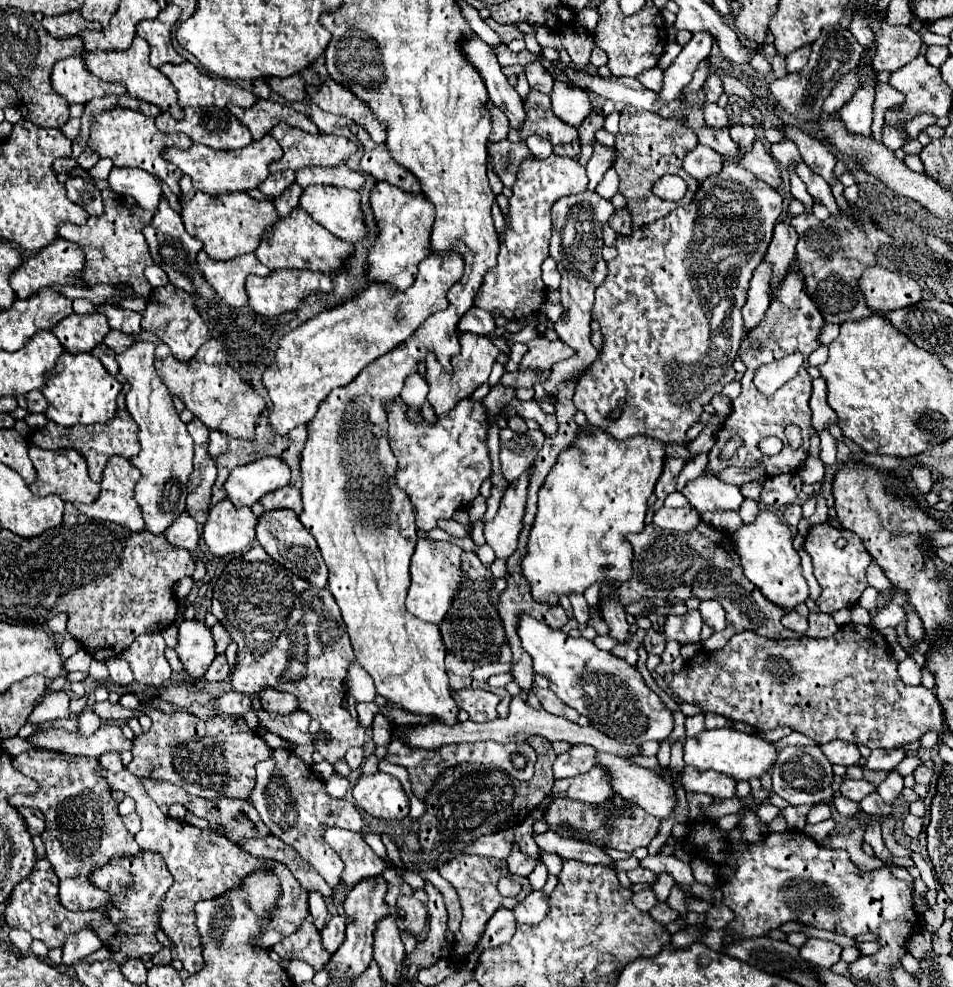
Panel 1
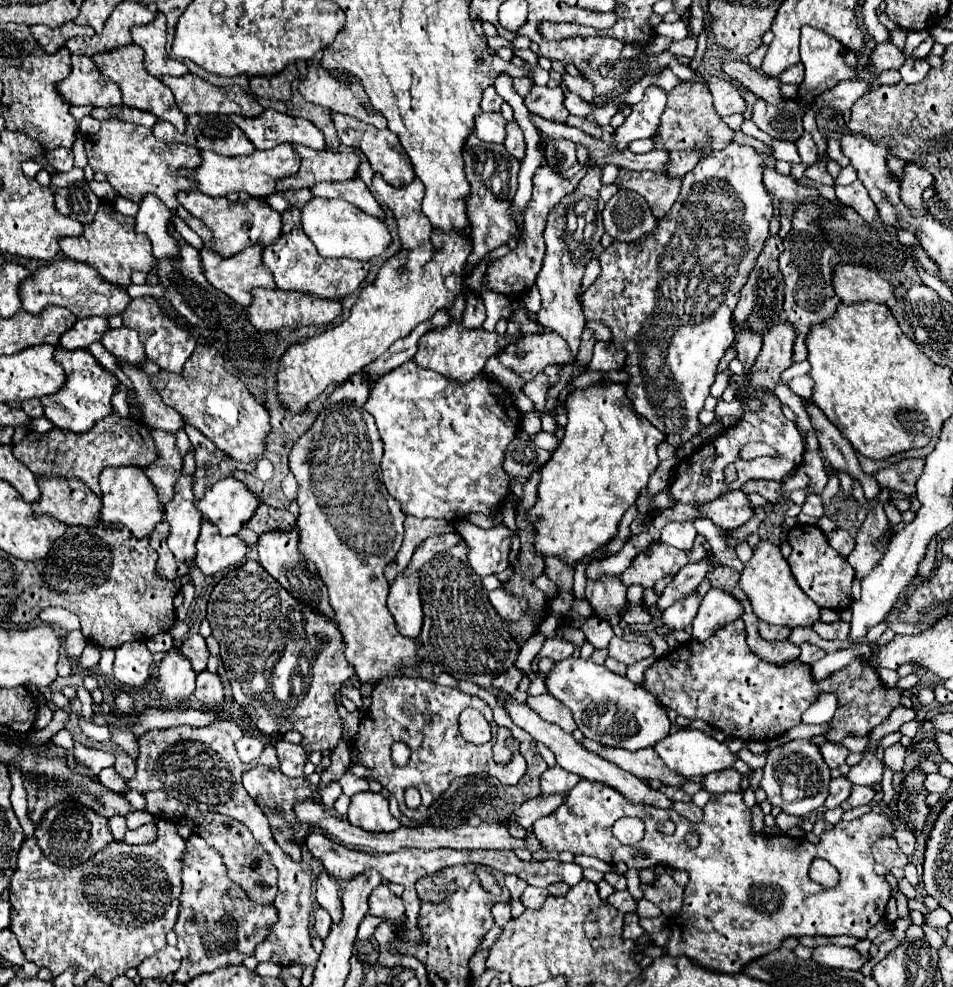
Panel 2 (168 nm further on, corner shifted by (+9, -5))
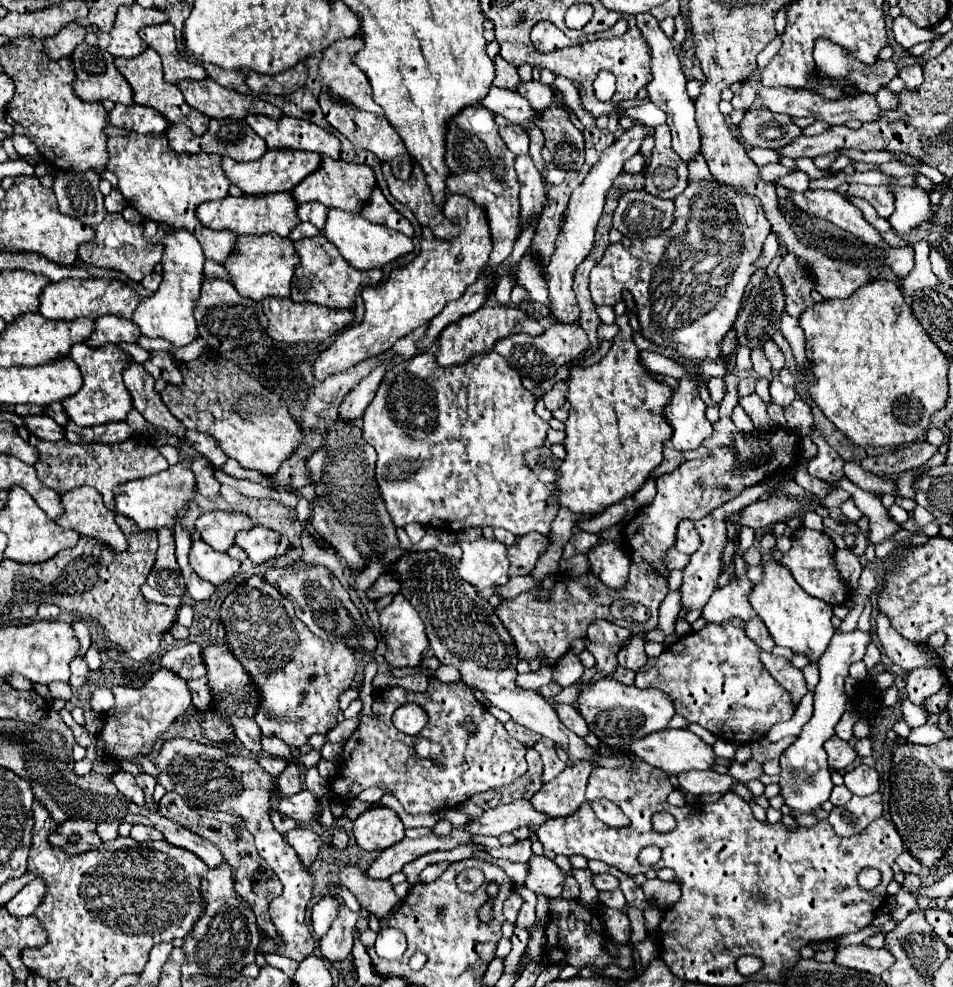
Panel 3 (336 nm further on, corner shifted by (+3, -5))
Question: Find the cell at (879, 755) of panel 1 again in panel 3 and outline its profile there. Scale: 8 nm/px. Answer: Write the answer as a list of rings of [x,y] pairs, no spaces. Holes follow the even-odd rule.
[[[857,766],[843,774],[843,784],[857,796],[869,796],[879,790],[879,776],[877,770],[871,766]]]

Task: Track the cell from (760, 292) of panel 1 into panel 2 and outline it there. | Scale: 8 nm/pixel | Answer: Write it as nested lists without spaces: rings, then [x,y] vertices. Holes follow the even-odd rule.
[[[737,328],[737,340],[733,344],[737,348],[737,360],[743,362],[745,370],[753,366],[759,350],[761,350],[761,334],[757,332],[745,332],[745,328]]]

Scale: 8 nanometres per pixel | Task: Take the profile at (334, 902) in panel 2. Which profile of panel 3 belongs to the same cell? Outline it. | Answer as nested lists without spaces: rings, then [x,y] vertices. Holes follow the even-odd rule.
[[[337,896],[337,900],[341,902],[341,910],[339,910],[339,916],[337,920],[331,924],[329,932],[319,938],[319,950],[321,950],[321,956],[335,964],[335,962],[343,962],[349,958],[351,954],[351,948],[353,948],[353,926],[355,922],[359,920],[359,914],[353,914],[347,906],[343,906],[343,900]]]

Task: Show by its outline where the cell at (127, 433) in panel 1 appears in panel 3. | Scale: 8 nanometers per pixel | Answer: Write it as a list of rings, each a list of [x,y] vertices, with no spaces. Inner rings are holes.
[[[129,438],[121,444],[71,444],[69,440],[59,440],[59,442],[47,442],[47,440],[39,440],[37,442],[37,450],[39,450],[39,462],[35,464],[37,476],[39,480],[53,488],[55,492],[63,494],[69,492],[77,486],[93,486],[101,496],[103,502],[109,510],[115,510],[115,500],[113,500],[113,488],[131,480],[139,480],[139,478],[147,478],[153,476],[157,472],[163,472],[169,468],[167,460],[159,454],[157,448],[153,446],[139,446],[137,440]]]

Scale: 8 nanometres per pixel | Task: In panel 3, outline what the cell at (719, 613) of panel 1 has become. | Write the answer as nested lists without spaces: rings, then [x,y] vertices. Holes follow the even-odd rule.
[[[741,558],[735,560],[737,568],[741,568],[739,580],[733,580],[731,584],[717,588],[709,602],[703,608],[703,618],[707,622],[725,622],[729,618],[741,618],[741,620],[751,620],[755,618],[755,610],[749,604],[749,594],[751,594],[751,580],[747,578],[747,570]]]

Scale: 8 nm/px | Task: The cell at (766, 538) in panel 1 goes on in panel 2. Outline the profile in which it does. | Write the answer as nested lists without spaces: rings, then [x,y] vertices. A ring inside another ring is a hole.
[[[761,540],[753,548],[753,556],[749,562],[745,562],[745,568],[739,578],[741,590],[747,594],[753,612],[759,620],[767,624],[781,624],[781,626],[811,626],[819,618],[819,606],[801,590],[795,576],[791,574],[791,568],[781,554],[779,546],[771,540]]]

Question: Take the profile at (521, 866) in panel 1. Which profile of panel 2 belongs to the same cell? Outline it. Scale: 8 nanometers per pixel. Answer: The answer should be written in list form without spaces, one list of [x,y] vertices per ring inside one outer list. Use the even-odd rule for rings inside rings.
[[[505,876],[505,886],[509,888],[509,892],[511,892],[513,898],[519,898],[521,892],[527,888],[525,880],[521,880],[521,878],[517,878],[517,876]]]

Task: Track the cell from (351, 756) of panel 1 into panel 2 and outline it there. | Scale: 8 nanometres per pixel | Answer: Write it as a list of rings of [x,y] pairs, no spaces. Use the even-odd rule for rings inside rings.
[[[345,770],[345,772],[343,772],[343,776],[339,778],[339,784],[343,786],[343,792],[345,792],[347,796],[353,796],[353,794],[357,794],[357,792],[361,792],[361,790],[367,790],[367,788],[369,788],[369,786],[367,786],[367,782],[365,782],[363,778],[353,776],[349,770]]]

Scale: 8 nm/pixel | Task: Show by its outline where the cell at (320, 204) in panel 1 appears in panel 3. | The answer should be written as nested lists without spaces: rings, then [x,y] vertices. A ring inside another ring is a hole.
[[[329,210],[329,218],[325,224],[325,238],[333,242],[339,254],[357,270],[383,268],[385,264],[413,252],[413,242],[405,234],[399,234],[381,224],[373,224],[369,220],[363,220],[361,214],[343,212],[343,210]]]

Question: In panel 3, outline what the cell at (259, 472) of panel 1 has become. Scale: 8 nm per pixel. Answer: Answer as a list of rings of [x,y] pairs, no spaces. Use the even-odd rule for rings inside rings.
[[[209,512],[195,522],[201,540],[217,552],[227,552],[233,546],[237,532],[253,528],[249,516],[229,512]]]

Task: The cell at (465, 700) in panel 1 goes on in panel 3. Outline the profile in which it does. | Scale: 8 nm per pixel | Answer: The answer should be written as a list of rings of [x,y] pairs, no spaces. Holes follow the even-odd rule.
[[[431,678],[429,688],[421,694],[391,686],[379,692],[379,698],[375,694],[371,710],[377,718],[359,716],[357,730],[343,744],[339,772],[329,782],[333,802],[337,802],[337,796],[341,802],[351,802],[365,788],[379,786],[385,794],[393,794],[409,814],[437,814],[463,804],[473,794],[511,784],[527,770],[527,748],[507,734],[503,724],[475,700],[473,690],[465,684],[443,684]],[[407,702],[417,702],[429,716],[419,736],[433,742],[431,758],[419,758],[413,750],[415,736],[397,732],[391,722],[397,706]],[[467,718],[477,726],[473,734],[463,728]]]

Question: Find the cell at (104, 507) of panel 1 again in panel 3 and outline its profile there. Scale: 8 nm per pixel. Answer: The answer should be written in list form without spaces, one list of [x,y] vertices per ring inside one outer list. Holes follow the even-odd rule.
[[[177,462],[175,466],[169,466],[165,472],[117,486],[115,506],[117,506],[117,514],[129,516],[141,530],[151,530],[151,528],[157,530],[161,526],[173,528],[177,522],[175,518],[177,516],[183,518],[187,514],[189,502],[193,500],[193,492],[195,492],[195,476],[189,464]]]

